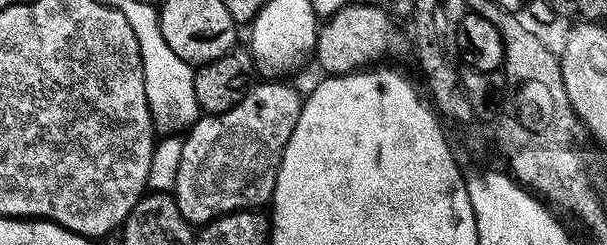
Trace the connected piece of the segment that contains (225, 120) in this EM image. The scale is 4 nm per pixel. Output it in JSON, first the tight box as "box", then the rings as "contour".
{"box":[172,81,303,223],"contour":[[[262,81],[251,86],[250,92],[232,109],[219,115],[203,114],[185,132],[172,194],[180,213],[184,213],[189,223],[211,223],[213,219],[231,215],[234,211],[265,208],[265,203],[267,206],[273,200],[282,154],[292,137],[292,129],[296,129],[303,102],[303,96],[298,96],[297,89],[289,87],[286,81]]]}

